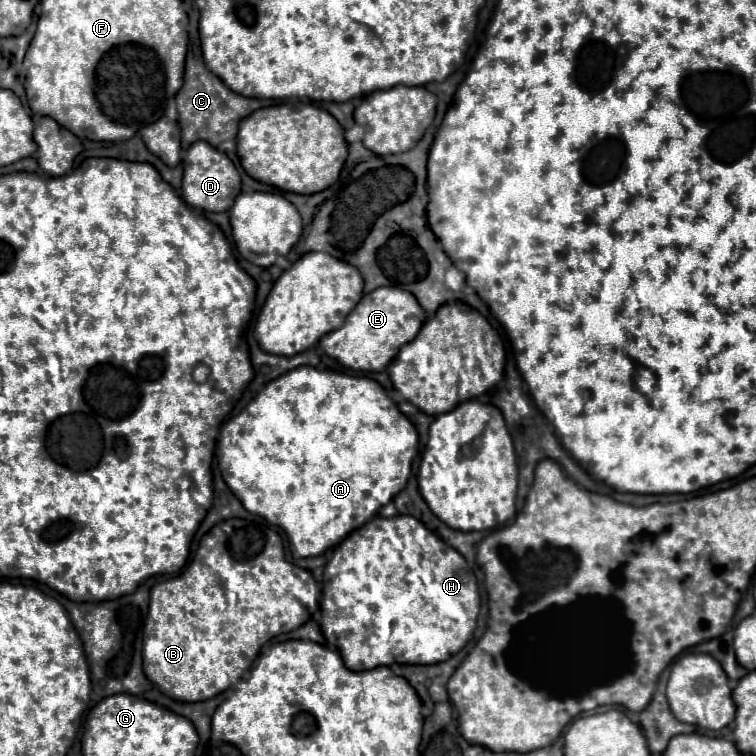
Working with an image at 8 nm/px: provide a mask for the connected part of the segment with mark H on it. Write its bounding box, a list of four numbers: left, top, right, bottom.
[320,516,480,670]

